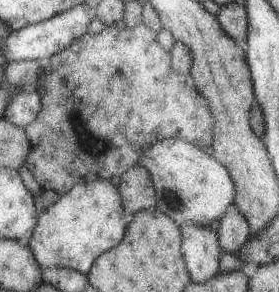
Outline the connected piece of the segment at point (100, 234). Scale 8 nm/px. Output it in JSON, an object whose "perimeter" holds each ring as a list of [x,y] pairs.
{"perimeter":[[[109,180],[79,182],[39,215],[27,244],[41,268],[67,268],[84,274],[101,253],[123,239],[132,218],[123,207],[118,187]]]}

